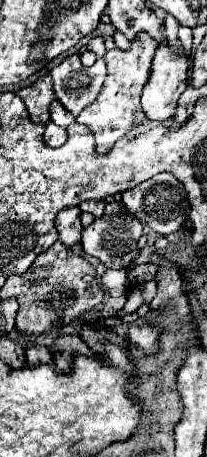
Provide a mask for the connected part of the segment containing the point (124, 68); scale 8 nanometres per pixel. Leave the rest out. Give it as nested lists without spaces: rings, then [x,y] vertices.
[[[139,32],[135,40],[131,40],[131,48],[129,50],[107,50],[107,54],[103,56],[103,60],[107,62],[107,80],[97,96],[97,100],[93,104],[89,104],[89,108],[85,108],[79,116],[77,122],[85,124],[93,136],[95,136],[95,144],[97,144],[97,152],[109,152],[113,148],[113,144],[123,138],[125,134],[129,134],[133,128],[141,126],[143,120],[147,118],[145,112],[141,110],[141,92],[151,76],[151,60],[157,48],[157,40],[151,38],[147,32]]]

